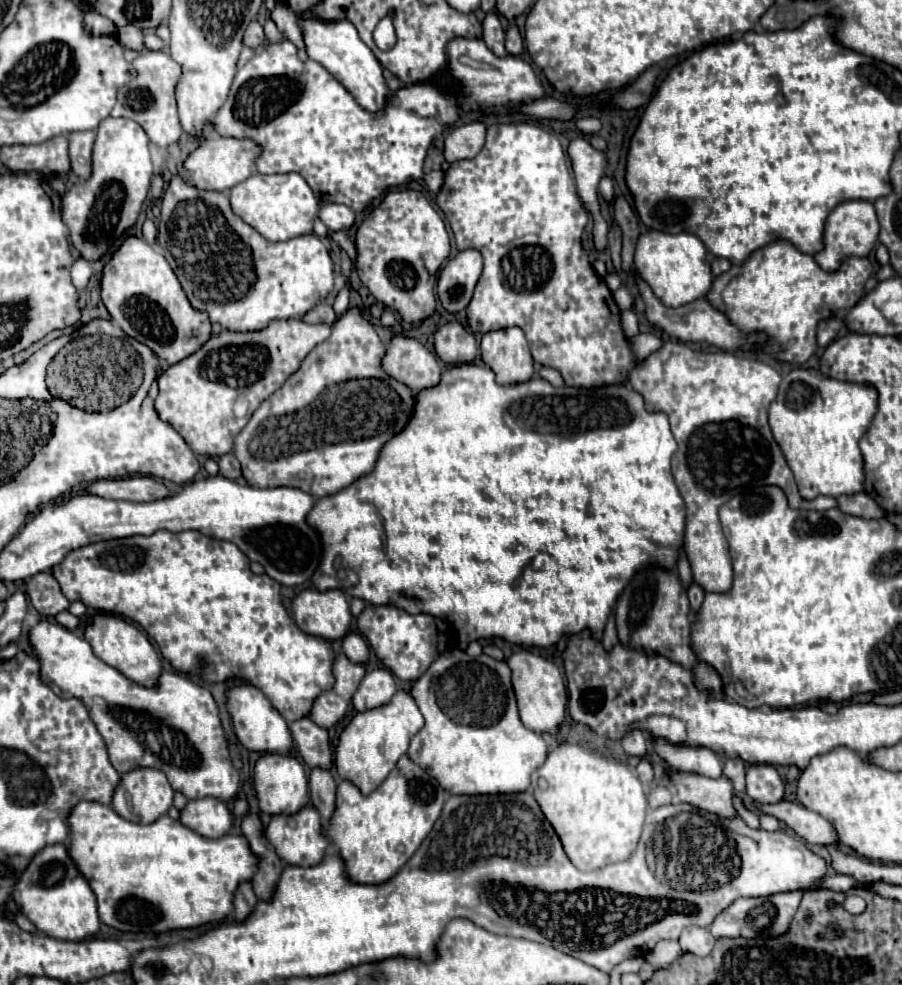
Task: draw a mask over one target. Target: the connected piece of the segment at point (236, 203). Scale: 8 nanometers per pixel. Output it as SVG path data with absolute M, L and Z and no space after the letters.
M255 173L229 189L229 201L233 213L241 217L245 223L249 223L253 229L257 229L269 241L287 241L313 231L317 199L299 173L283 175Z

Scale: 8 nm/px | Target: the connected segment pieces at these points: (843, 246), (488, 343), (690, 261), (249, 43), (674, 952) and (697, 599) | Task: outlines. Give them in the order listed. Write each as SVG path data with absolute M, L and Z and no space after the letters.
M843 201L839 203L827 217L827 223L825 223L825 233L823 233L823 249L819 253L815 253L815 261L827 269L827 271L833 271L835 267L839 267L841 263L841 255L847 257L847 255L869 255L877 243L877 237L879 237L879 221L877 221L877 215L875 215L875 209L873 209L873 203L869 201Z
M519 327L485 333L481 339L481 357L495 371L499 385L525 383L533 377L529 343Z
M647 231L639 237L635 249L635 269L641 279L651 287L655 297L667 307L681 307L711 291L713 275L707 259L707 249L699 237L691 233L669 235L661 231Z
M253 21L253 23L247 27L245 35L243 35L243 45L245 45L245 47L259 47L259 45L263 43L263 39L265 39L263 27L261 27L257 21Z
M659 941L655 945L655 949L645 955L645 961L651 963L655 969L669 967L681 953L683 951L681 951L681 947L679 947L677 941Z
M693 581L693 583L689 585L689 589L687 589L687 595L689 595L689 601L691 601L691 609L697 611L697 609L701 607L701 603L703 603L703 595L705 595L705 591Z

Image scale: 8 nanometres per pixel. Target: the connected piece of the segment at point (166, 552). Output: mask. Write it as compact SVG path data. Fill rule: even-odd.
M157 531L149 537L137 535L101 541L69 551L65 559L53 567L53 577L59 581L69 601L81 601L91 609L139 623L175 669L199 673L211 683L225 681L233 675L243 677L249 685L263 691L287 723L307 717L315 697L333 683L331 661L335 653L329 643L299 631L281 605L281 585L277 583L275 599L275 581L269 575L253 575L249 559L243 557L233 543L215 541L199 531ZM199 657L205 659L205 665L197 663Z

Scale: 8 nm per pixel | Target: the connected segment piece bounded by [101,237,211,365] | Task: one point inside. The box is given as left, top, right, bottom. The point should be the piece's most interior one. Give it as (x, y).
(143, 295)

